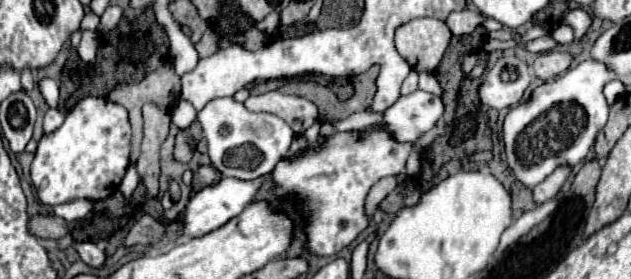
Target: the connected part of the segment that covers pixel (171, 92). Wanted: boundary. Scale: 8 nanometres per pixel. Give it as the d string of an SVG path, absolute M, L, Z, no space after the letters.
M164 63L158 71L146 75L136 85L126 85L124 89L110 91L108 99L126 107L132 123L132 157L138 159L138 147L142 141L142 105L158 103L162 107L174 105L180 97L180 77L172 63Z

